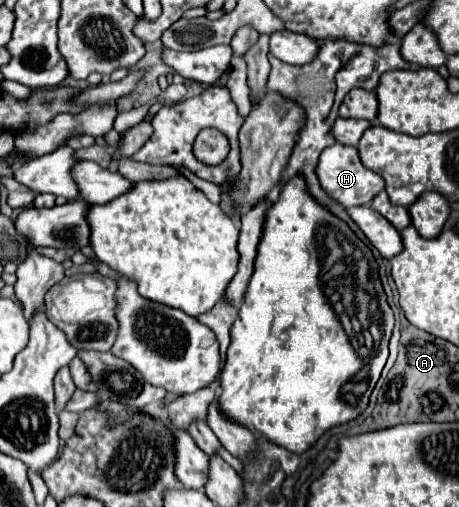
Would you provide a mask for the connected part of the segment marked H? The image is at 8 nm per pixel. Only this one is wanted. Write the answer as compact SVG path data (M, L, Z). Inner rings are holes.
M334 143L332 147L322 151L318 167L316 167L316 175L318 175L322 189L346 209L356 207L356 205L368 205L384 189L384 179L360 163L358 149L346 147L340 143Z

